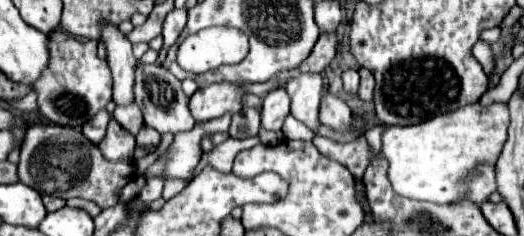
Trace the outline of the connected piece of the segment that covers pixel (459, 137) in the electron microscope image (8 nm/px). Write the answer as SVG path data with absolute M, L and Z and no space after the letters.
M466 104L416 126L388 126L382 136L382 156L390 162L388 178L396 194L412 200L450 204L462 196L462 184L476 166L494 164L508 138L508 104Z

